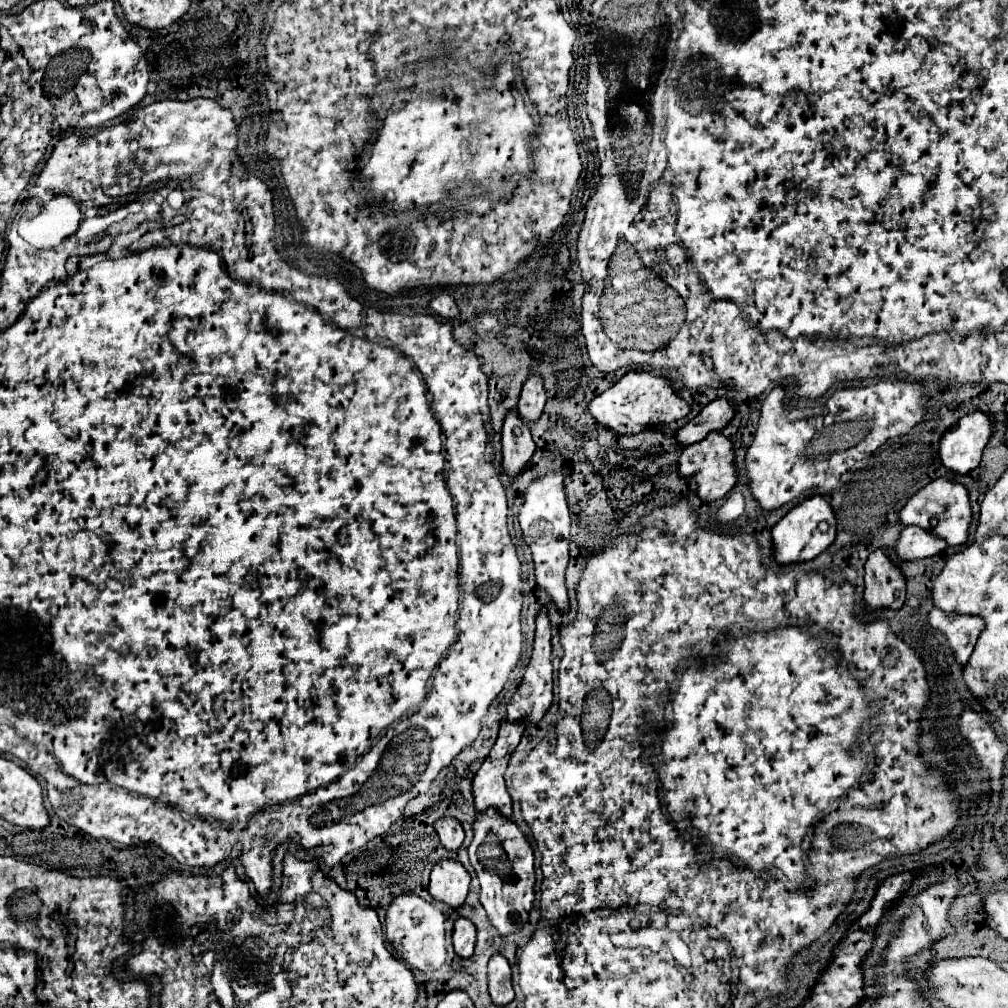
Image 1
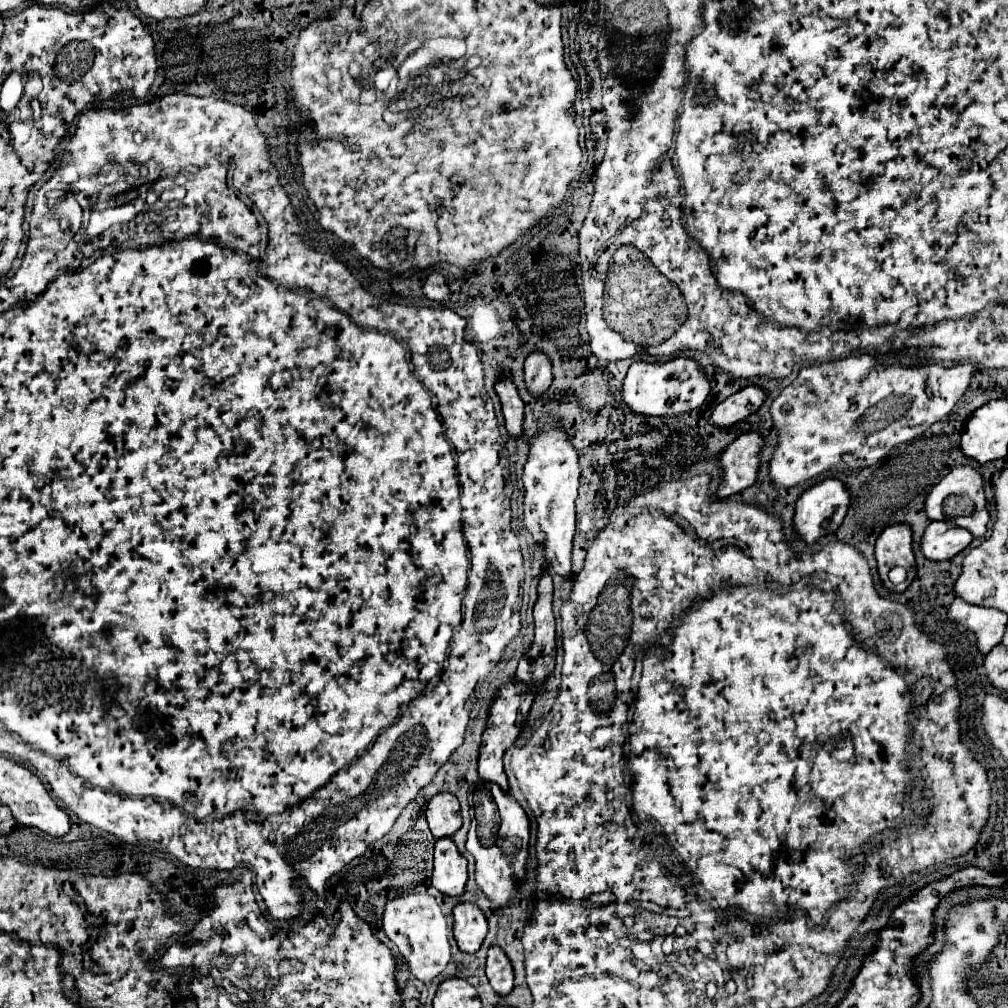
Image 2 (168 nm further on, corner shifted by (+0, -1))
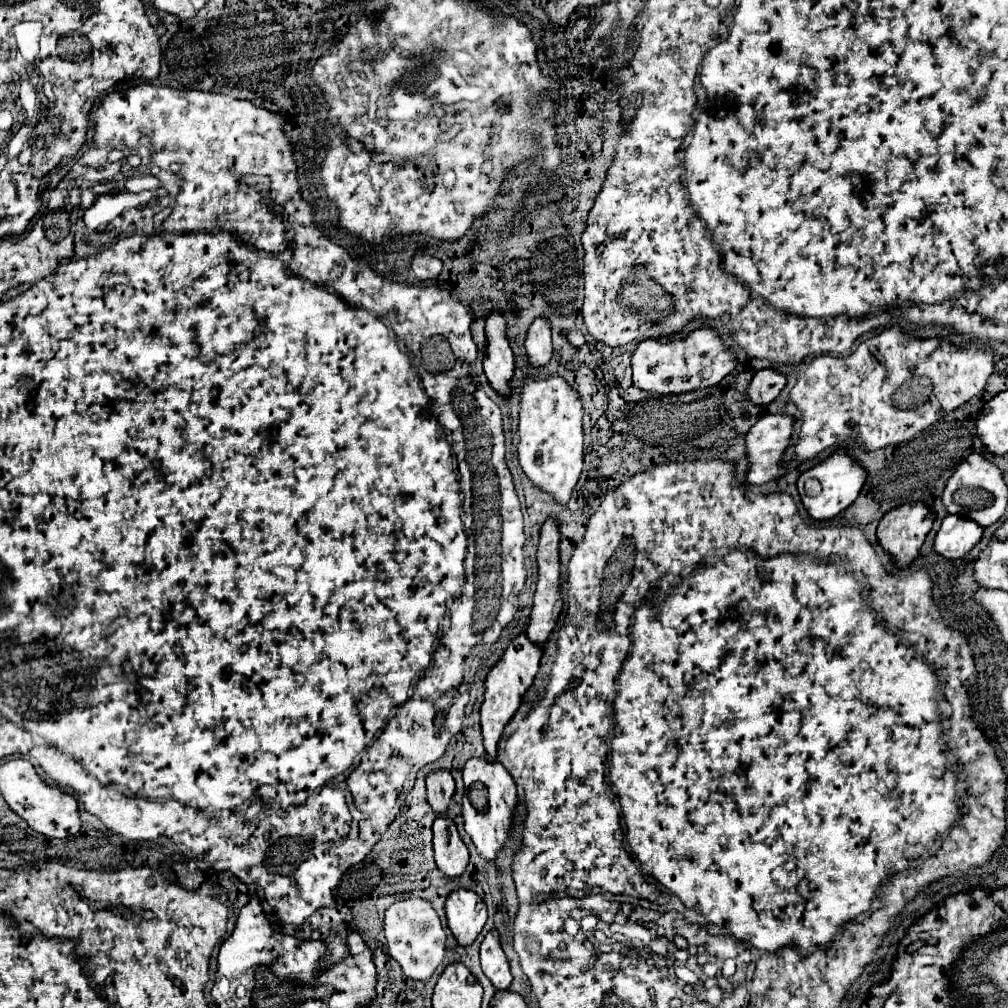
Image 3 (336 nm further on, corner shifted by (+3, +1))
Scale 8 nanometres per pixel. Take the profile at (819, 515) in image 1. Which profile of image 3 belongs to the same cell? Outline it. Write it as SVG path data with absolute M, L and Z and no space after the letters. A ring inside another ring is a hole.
M839 448L833 456L829 456L821 464L804 472L797 480L796 486L809 516L815 520L827 520L827 518L835 518L845 508L849 508L855 502L855 498L859 496L863 484L865 484L865 468L861 468L861 464L857 464L857 460L853 456L849 456L845 448ZM809 478L817 478L821 482L823 490L819 496L805 496L804 484Z

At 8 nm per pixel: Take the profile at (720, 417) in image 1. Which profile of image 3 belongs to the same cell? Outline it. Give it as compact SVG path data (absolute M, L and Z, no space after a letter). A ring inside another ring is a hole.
M759 370L749 388L747 394L755 404L769 404L771 400L775 400L779 396L779 392L785 388L787 378L777 372L777 370Z

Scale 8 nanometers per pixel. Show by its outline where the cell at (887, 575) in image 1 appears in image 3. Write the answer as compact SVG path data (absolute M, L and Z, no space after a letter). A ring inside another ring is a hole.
M903 504L901 508L893 508L879 522L879 544L901 568L907 568L925 542L933 520L935 516L925 504Z

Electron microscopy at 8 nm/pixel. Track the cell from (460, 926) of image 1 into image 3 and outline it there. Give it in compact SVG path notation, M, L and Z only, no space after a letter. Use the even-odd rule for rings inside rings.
M453 890L445 902L447 924L461 946L473 944L487 920L487 908L473 890Z

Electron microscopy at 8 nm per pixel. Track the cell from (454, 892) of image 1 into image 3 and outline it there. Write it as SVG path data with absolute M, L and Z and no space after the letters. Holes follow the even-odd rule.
M437 816L433 824L433 848L435 848L435 862L439 870L447 878L461 876L469 862L469 850L461 840L457 826L447 816Z

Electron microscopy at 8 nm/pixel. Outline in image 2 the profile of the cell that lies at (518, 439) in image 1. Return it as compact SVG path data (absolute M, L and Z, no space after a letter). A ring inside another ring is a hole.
M502 380L502 382L496 384L496 394L502 402L502 414L504 414L508 434L514 440L522 438L522 432L524 432L524 402L518 396L516 386L508 380Z

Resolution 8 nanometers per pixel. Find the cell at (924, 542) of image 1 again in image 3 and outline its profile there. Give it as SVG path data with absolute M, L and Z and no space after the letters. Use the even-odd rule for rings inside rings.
M947 516L935 536L935 550L945 558L963 558L983 536L983 528L967 516Z

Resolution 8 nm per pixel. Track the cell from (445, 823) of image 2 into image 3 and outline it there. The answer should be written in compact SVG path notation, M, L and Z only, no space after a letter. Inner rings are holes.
M431 770L427 774L427 800L435 812L445 812L455 792L455 780L449 770Z

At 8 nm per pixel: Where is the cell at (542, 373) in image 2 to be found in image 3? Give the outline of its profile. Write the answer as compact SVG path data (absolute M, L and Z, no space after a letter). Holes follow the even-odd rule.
M539 316L533 320L527 332L525 348L529 354L529 362L533 366L545 366L551 358L551 324L545 316Z

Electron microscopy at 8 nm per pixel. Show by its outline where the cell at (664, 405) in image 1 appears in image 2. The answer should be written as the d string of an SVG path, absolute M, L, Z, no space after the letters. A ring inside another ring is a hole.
M674 358L668 362L634 362L622 386L622 402L634 414L642 416L680 416L702 406L708 394L708 378L690 358Z

